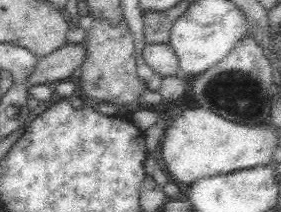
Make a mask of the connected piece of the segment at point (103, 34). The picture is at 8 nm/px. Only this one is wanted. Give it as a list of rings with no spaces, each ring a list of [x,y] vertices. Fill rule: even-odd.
[[[124,16],[118,24],[112,24],[105,18],[94,18],[91,29],[86,30],[83,42],[86,59],[80,66],[78,88],[87,101],[109,102],[118,106],[140,106],[140,94],[147,88],[147,83],[138,77],[135,42]]]

